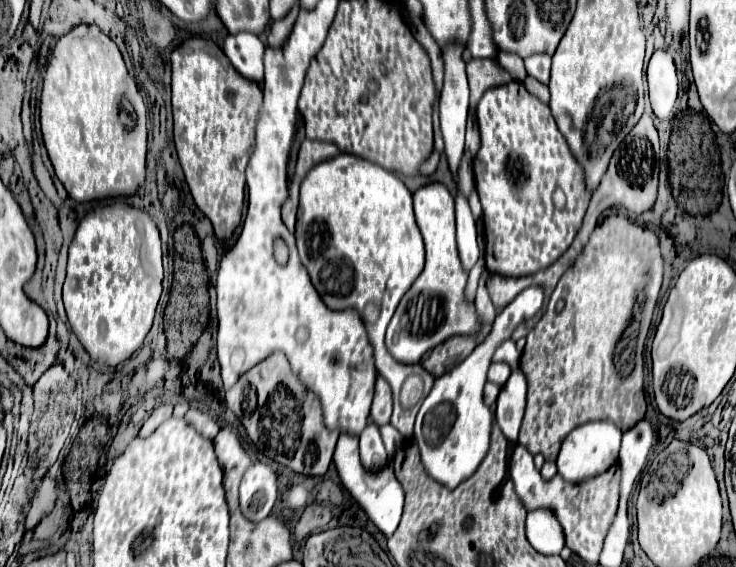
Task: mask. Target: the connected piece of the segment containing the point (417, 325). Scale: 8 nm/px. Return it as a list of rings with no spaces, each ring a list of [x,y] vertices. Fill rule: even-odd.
[[[429,183],[413,193],[413,207],[415,207],[415,217],[417,225],[421,229],[423,241],[425,241],[425,251],[427,251],[427,263],[423,273],[417,277],[417,281],[411,285],[411,289],[403,295],[389,327],[387,327],[387,337],[385,345],[387,351],[393,355],[393,359],[401,363],[419,363],[425,351],[433,349],[441,341],[445,341],[451,335],[471,335],[475,333],[479,337],[479,343],[483,337],[489,333],[489,327],[481,327],[477,313],[473,307],[465,301],[465,283],[467,283],[467,273],[461,267],[459,255],[457,255],[457,245],[455,245],[455,199],[449,193],[449,189],[443,183]]]

